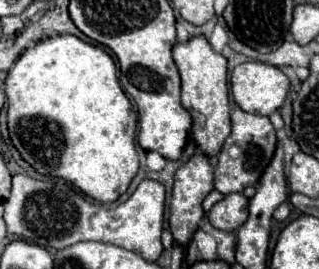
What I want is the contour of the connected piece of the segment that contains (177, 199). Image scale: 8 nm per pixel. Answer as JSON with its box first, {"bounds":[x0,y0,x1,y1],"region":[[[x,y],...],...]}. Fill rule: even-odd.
{"bounds":[169,153,213,249],"region":[[[195,153],[179,171],[175,173],[175,185],[173,185],[173,195],[171,195],[171,205],[169,205],[169,227],[175,237],[175,241],[187,249],[187,243],[191,241],[195,229],[199,227],[199,221],[203,219],[203,199],[211,193],[213,189],[213,163],[205,153]]]}

